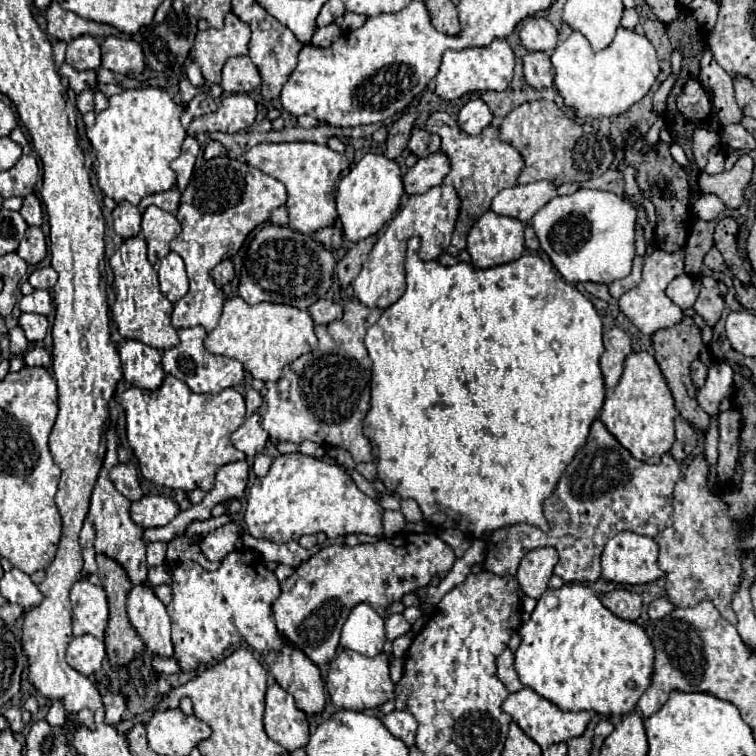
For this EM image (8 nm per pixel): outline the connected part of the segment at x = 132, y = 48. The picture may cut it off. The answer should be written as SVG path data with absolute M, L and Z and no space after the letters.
M105 37L101 43L101 67L107 67L109 71L123 73L123 75L141 75L145 67L145 57L133 39L121 39L121 37Z

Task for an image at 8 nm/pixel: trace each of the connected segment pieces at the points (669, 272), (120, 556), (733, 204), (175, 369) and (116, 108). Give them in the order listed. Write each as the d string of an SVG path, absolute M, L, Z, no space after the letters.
M679 249L675 253L665 253L661 251L661 265L657 263L645 263L643 265L643 279L641 283L627 291L621 299L619 299L619 307L621 311L629 317L629 321L645 335L653 335L659 329L665 327L673 327L675 323L683 321L687 317L687 313L677 307L667 295L665 295L665 287L671 283L671 279L675 279L677 275L683 275L683 261L685 261L685 249Z
M109 425L109 429L107 429L107 455L105 455L103 469L99 473L97 485L91 495L91 509L89 509L87 519L95 527L95 551L103 553L107 557L113 557L117 563L121 563L125 567L131 583L137 585L137 583L145 583L147 571L149 571L147 561L145 561L147 543L143 543L143 527L139 527L129 515L131 501L127 497L123 497L109 479L109 471L115 465L117 465L117 435L115 435L115 425Z
M741 155L731 171L723 171L717 175L699 173L699 187L703 193L717 195L725 207L739 209L743 203L745 189L753 175L753 159L749 155Z
M187 327L187 329L179 329L179 339L181 343L173 349L167 349L163 353L163 369L165 373L185 381L193 393L211 393L217 395L219 391L227 389L227 387L235 387L241 385L245 379L245 369L239 361L229 359L229 357L219 357L219 355L211 355L203 341L205 341L207 331L203 327Z
M159 87L127 89L127 91L123 91L121 95L113 95L113 97L109 99L109 109L105 109L103 113L99 113L95 125L93 125L91 129L87 129L87 137L89 137L89 141L91 141L91 145L93 145L93 149L95 149L95 157L97 157L97 183L99 183L101 191L103 191L107 197L111 197L115 203L127 201L127 203L131 203L131 205L137 205L143 197L169 191L169 189L177 183L177 175L175 175L175 171L171 169L171 161L181 153L181 143L183 143L183 139L185 139L185 135L187 135L187 131L181 127L181 121L179 121L179 119L181 119L181 113L183 113L183 109L167 95L165 89L159 89Z

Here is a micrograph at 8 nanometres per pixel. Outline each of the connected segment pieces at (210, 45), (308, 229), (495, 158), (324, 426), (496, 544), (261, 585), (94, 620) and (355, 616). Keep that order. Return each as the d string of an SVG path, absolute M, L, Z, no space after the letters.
M227 13L225 15L225 27L223 29L205 29L197 33L195 39L195 63L201 67L203 77L213 85L213 83L221 83L221 69L225 65L225 61L229 57L235 55L247 55L247 45L249 45L249 37L251 37L251 29L247 23L243 23L235 13Z
M293 141L293 143L259 143L245 153L245 161L251 167L279 179L287 187L287 215L289 227L301 233L315 233L323 227L331 227L337 219L335 211L335 183L339 175L349 169L347 155L331 151L327 145Z
M437 111L437 113L429 115L425 127L427 127L427 131L437 133L441 137L441 149L451 159L451 171L443 183L453 185L461 197L459 219L457 219L457 225L453 231L451 245L447 249L447 253L457 257L467 247L467 233L471 229L469 219L473 225L475 219L479 219L479 215L483 215L491 207L493 197L501 189L517 185L517 177L523 171L525 161L519 155L519 151L515 151L515 147L511 147L511 143L505 143L499 139L499 127L495 127L495 125L487 125L481 135L473 137L473 135L467 135L465 131L461 131L461 127L457 125L457 119L453 115L449 115L445 111Z
M355 299L347 301L343 319L315 327L319 353L301 355L285 367L285 375L281 379L265 383L261 391L263 405L257 413L261 415L261 427L273 441L315 441L323 447L343 447L351 453L355 463L373 461L371 443L363 435L371 381L371 359L363 337L367 327L377 322L381 313L381 310L369 309Z
M595 419L585 447L577 451L563 471L553 495L545 499L543 509L549 531L543 533L527 523L501 527L487 539L483 567L497 575L515 575L521 559L535 547L555 547L559 553L557 575L565 583L593 583L601 577L599 557L609 537L619 531L655 537L671 523L673 487L681 479L677 461L667 453L659 465L647 465L635 459L607 429Z
M253 549L233 551L221 561L217 571L205 571L199 563L185 561L173 569L171 589L173 589L173 601L167 605L167 611L173 625L173 647L175 647L173 659L179 663L183 673L191 673L201 663L209 663L217 659L231 645L237 645L237 643L249 645L263 657L263 661L267 663L277 683L295 697L295 703L301 711L309 715L323 711L325 687L323 687L323 679L317 665L311 663L311 659L307 659L303 651L299 651L297 647L291 647L291 643L287 643L287 639L283 639L283 635L279 635L279 629L275 627L275 619L271 615L271 603L279 599L281 585L275 573L265 567L265 561L261 559L259 553L255 553Z
M81 579L71 589L73 635L93 635L103 639L107 627L107 595L103 587Z
M367 603L353 607L341 631L341 647L357 651L365 657L375 657L383 651L385 641L383 617L379 617Z

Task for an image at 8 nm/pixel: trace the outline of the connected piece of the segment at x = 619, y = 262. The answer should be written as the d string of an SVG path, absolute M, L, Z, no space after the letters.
M599 189L559 195L533 215L531 227L541 249L569 283L593 281L609 285L631 273L635 257L635 207L623 195Z

